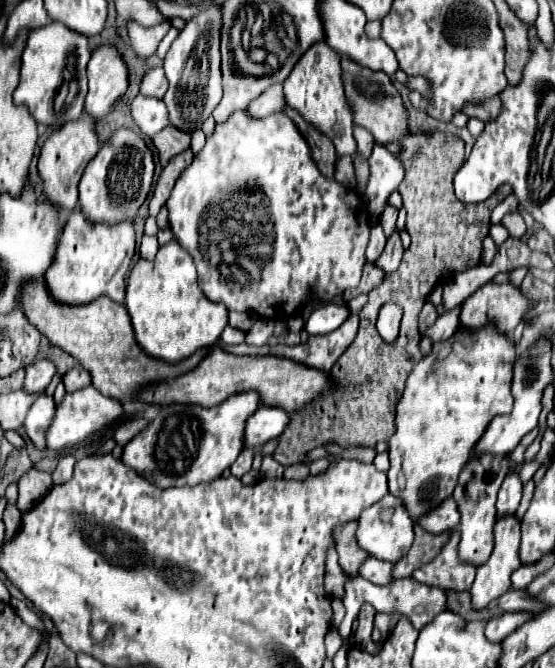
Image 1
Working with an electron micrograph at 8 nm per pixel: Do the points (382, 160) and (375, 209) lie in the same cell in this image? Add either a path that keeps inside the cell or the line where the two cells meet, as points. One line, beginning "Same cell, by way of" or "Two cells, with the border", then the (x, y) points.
Same cell, by way of (387, 179)

